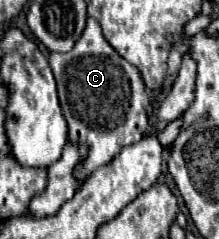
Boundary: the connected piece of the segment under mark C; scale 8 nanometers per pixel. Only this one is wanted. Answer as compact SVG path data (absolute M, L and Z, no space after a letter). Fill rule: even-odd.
M88 18L80 40L70 52L52 52L48 62L58 84L58 98L68 124L68 140L88 146L86 158L82 158L74 170L76 180L82 182L100 166L112 162L124 146L144 138L150 128L146 112L148 92L140 78L140 70L108 44L94 18Z

